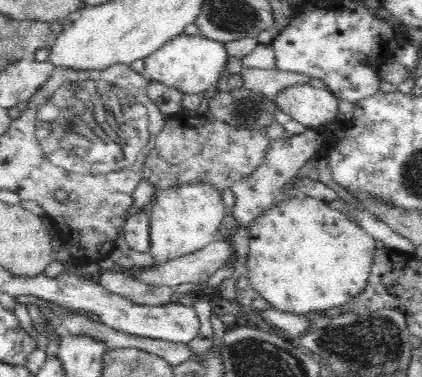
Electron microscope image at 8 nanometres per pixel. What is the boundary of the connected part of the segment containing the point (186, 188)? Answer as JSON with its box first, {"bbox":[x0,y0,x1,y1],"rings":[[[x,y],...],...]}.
{"bbox":[148,181,227,262],"rings":[[[211,181],[183,183],[168,189],[160,189],[155,204],[148,213],[151,217],[151,254],[155,262],[191,254],[215,242],[222,222],[227,217],[223,204],[223,192]]]}

